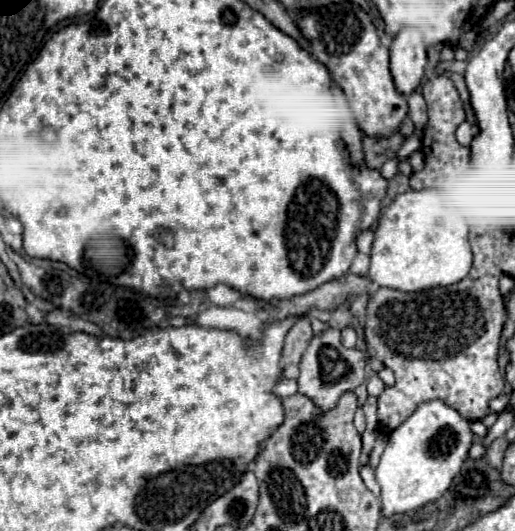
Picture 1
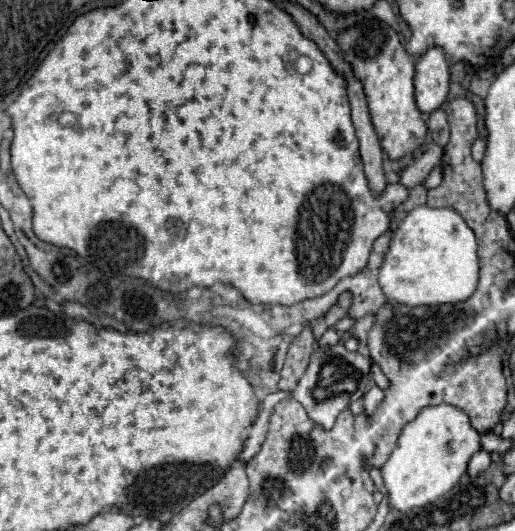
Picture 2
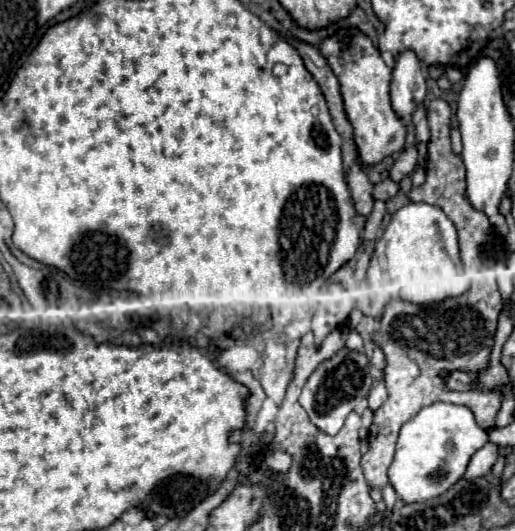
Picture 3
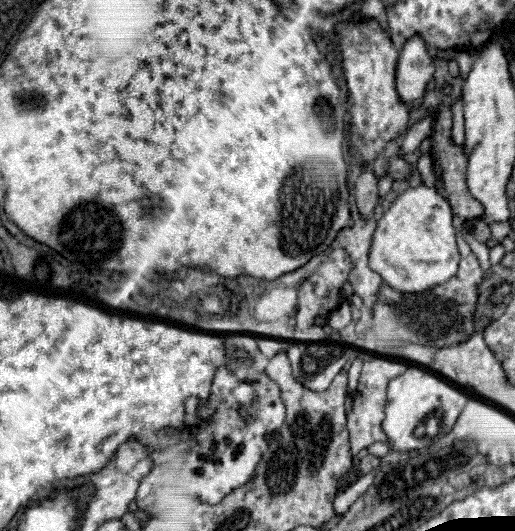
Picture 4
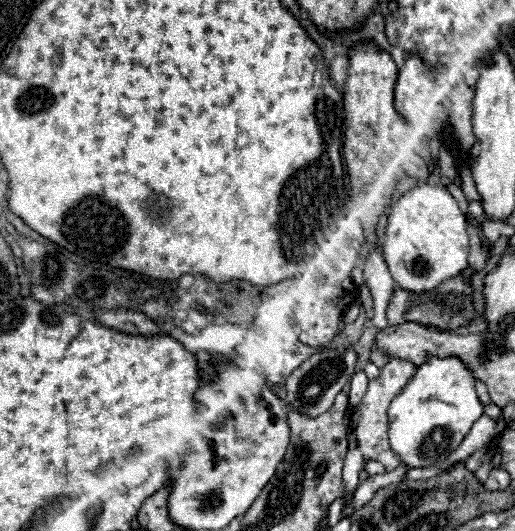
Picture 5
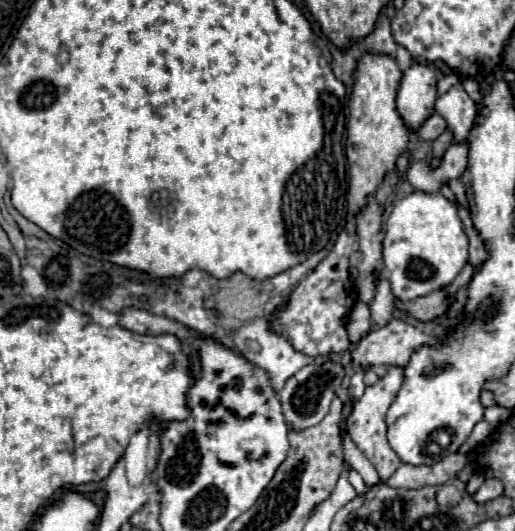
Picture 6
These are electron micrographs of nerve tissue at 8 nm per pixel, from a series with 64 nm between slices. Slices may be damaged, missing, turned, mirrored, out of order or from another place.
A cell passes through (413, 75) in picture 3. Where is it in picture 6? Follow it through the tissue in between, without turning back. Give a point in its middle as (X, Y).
(415, 102)

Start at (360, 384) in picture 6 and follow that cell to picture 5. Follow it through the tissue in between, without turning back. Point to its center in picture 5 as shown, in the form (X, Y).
(358, 387)

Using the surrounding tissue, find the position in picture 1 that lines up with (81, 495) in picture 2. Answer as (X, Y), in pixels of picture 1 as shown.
(89, 507)

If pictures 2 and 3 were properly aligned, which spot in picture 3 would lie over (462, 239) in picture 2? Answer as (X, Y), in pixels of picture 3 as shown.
(447, 232)

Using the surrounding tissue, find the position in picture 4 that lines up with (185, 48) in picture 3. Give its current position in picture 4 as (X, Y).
(189, 21)

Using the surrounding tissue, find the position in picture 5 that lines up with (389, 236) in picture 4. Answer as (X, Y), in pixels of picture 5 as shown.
(398, 230)

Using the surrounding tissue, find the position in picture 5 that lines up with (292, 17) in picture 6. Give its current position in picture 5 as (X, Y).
(288, 21)

